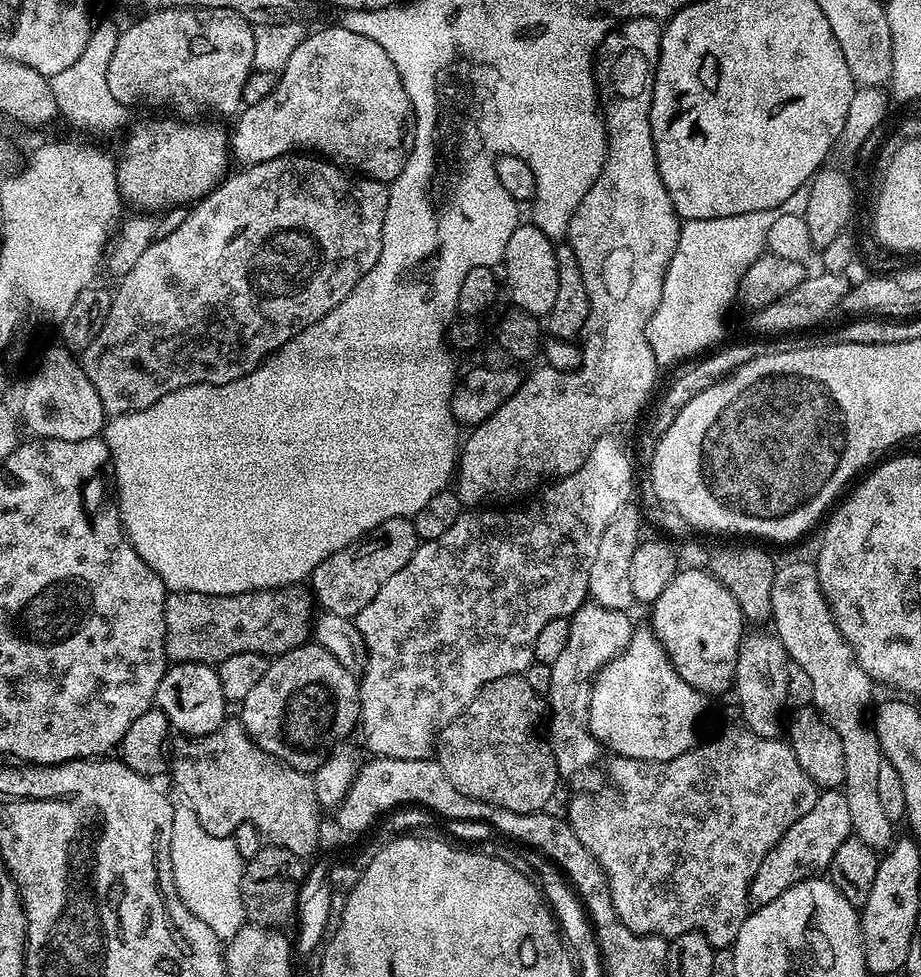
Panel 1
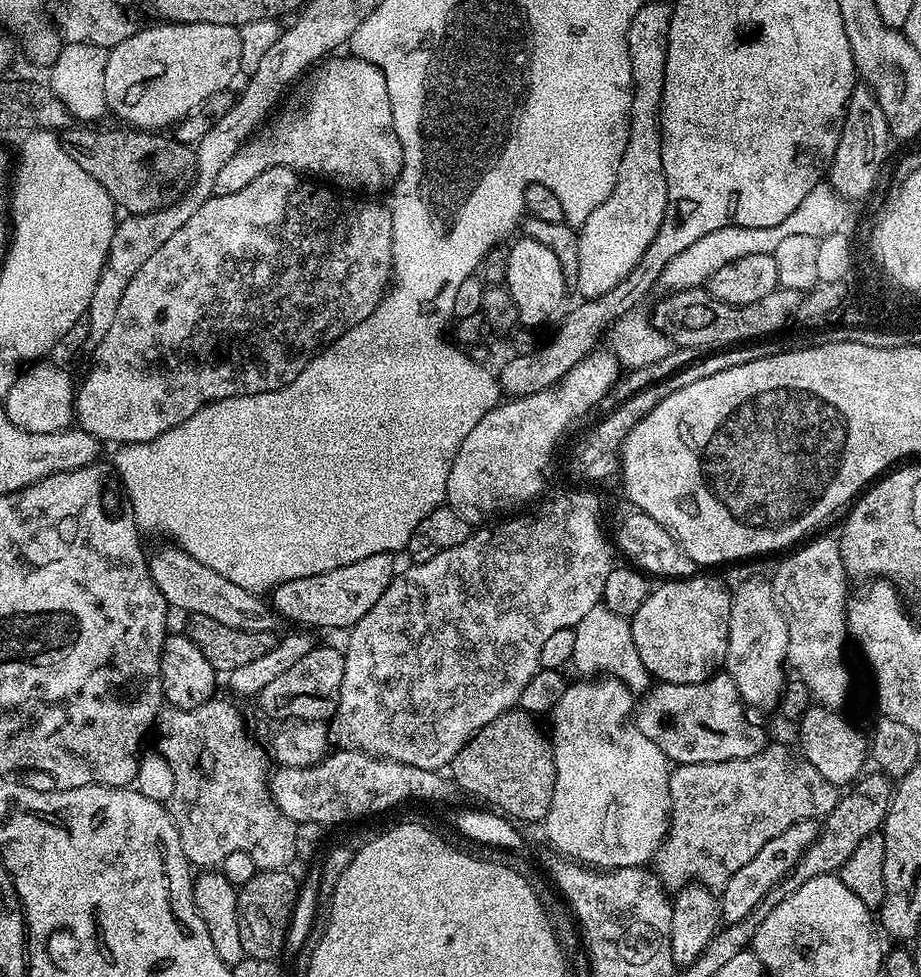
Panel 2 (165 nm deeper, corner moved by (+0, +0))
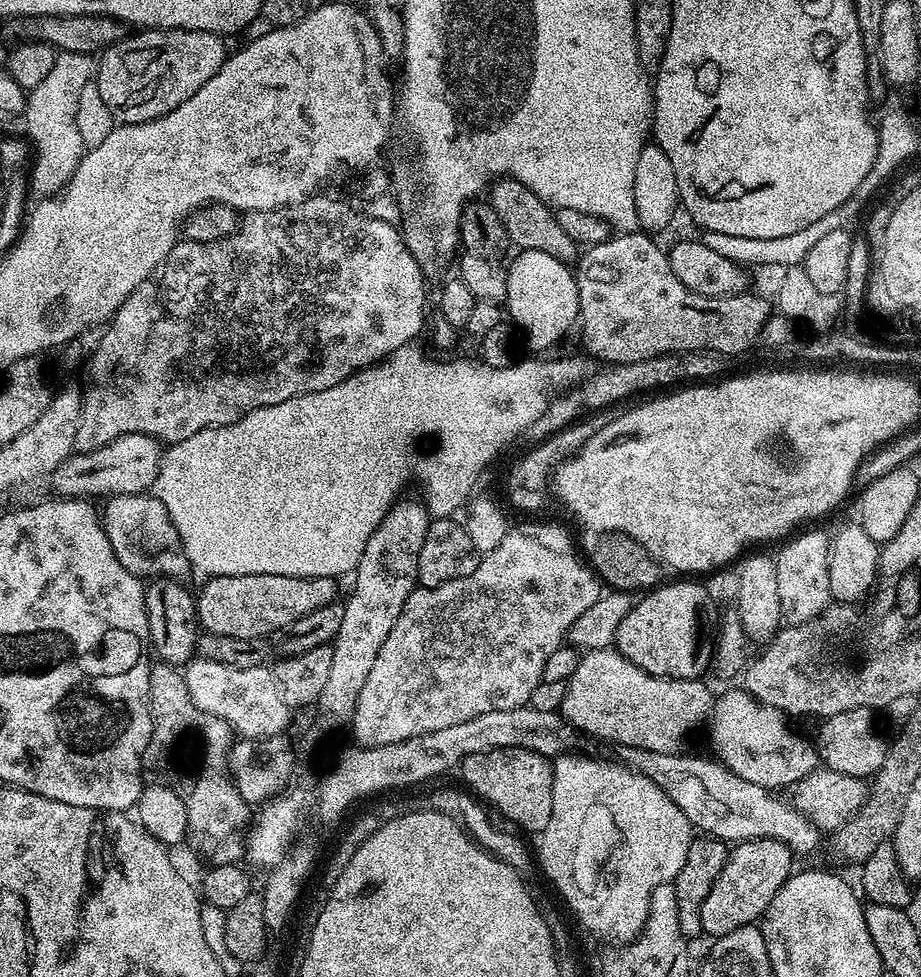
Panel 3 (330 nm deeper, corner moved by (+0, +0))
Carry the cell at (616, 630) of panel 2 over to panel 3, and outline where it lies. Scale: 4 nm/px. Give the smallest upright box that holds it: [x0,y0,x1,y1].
[559,647,714,754]

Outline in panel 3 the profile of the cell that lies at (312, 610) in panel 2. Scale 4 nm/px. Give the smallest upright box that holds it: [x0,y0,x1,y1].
[195,574,337,640]

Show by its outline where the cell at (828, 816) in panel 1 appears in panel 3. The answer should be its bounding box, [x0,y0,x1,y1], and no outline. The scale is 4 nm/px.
[701,838,794,938]

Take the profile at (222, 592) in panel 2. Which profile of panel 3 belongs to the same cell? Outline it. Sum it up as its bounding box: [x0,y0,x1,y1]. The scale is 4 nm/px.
[102,492,190,578]

